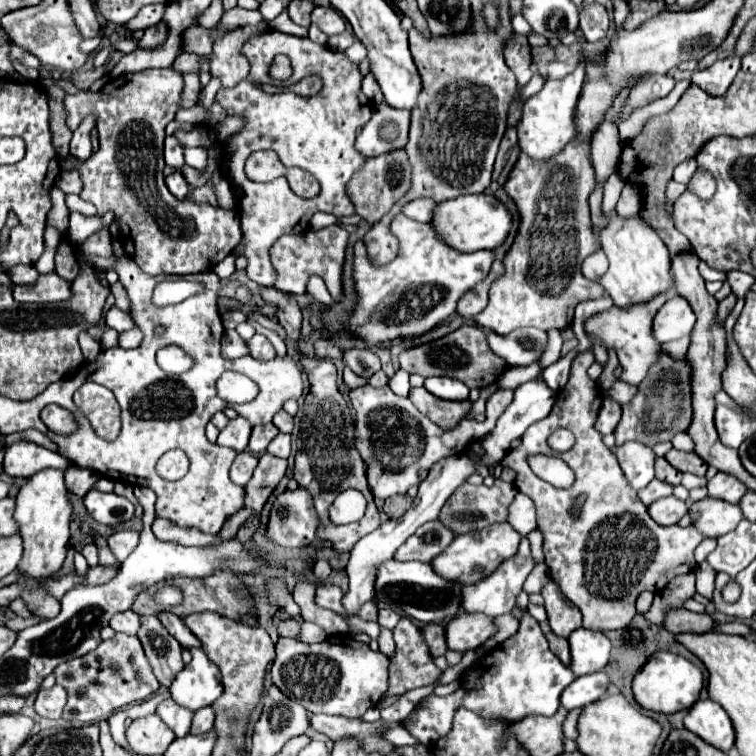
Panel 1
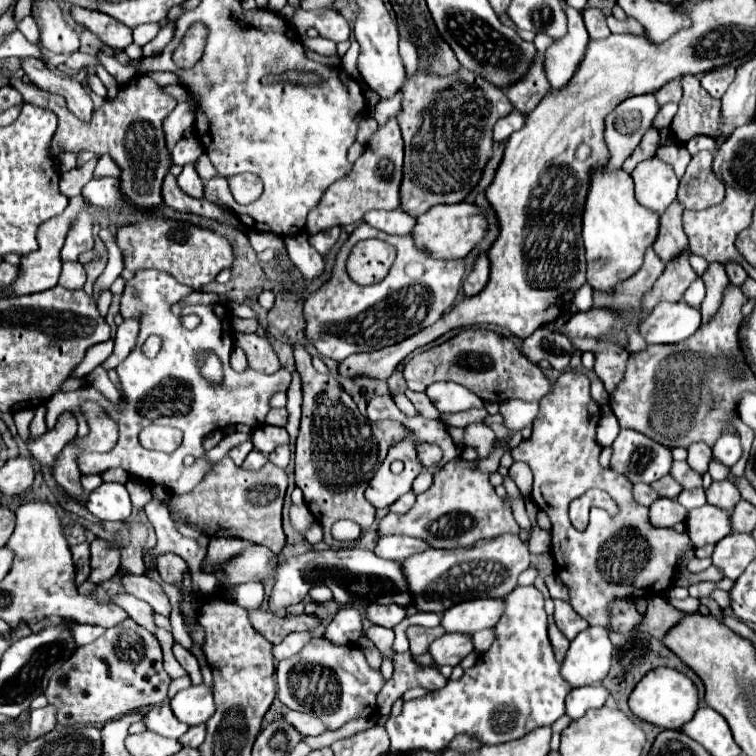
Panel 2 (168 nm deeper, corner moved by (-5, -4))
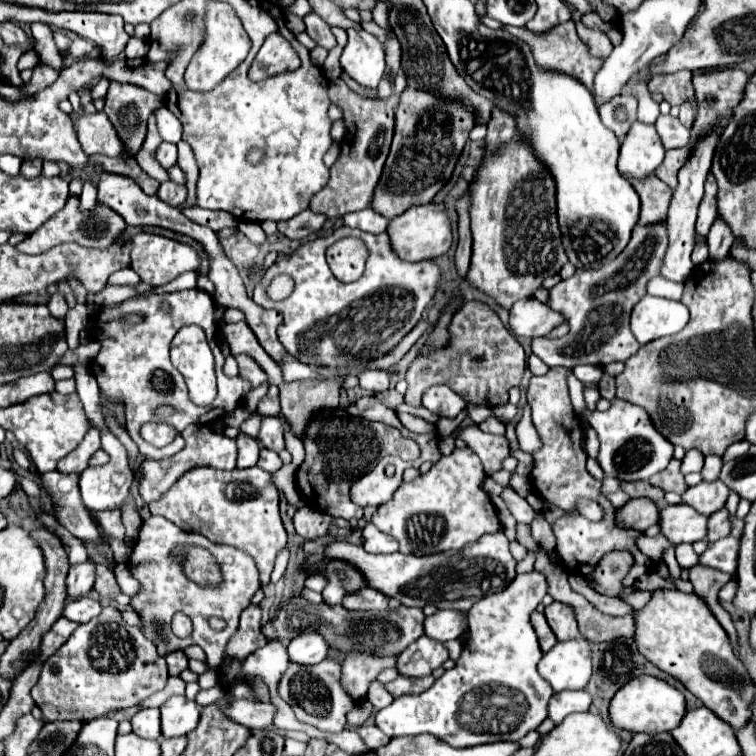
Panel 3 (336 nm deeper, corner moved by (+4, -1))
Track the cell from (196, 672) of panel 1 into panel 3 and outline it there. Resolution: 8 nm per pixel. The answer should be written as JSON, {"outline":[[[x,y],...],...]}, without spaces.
{"outline":[[[174,696],[164,706],[160,706],[160,714],[162,714],[162,738],[176,738],[186,736],[196,728],[200,708],[186,696]]]}

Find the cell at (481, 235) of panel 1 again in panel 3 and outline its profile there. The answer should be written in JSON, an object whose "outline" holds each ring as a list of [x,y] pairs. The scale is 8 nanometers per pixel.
{"outline":[[[424,204],[424,206],[412,206],[398,218],[390,220],[386,234],[390,238],[392,250],[398,254],[398,258],[406,262],[418,262],[418,260],[432,260],[436,256],[442,256],[452,242],[450,234],[450,218],[442,204]]]}

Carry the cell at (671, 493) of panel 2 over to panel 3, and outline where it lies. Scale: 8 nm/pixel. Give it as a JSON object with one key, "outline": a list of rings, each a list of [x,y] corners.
{"outline":[[[622,482],[622,490],[630,496],[630,498],[650,498],[656,504],[664,502],[664,492],[650,486],[648,482]]]}

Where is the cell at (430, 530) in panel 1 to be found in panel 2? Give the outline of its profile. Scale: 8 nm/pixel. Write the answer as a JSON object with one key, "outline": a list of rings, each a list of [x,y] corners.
{"outline":[[[385,535],[379,539],[375,553],[383,559],[393,559],[393,561],[403,561],[415,553],[427,551],[429,545],[423,539],[409,537],[409,535]]]}

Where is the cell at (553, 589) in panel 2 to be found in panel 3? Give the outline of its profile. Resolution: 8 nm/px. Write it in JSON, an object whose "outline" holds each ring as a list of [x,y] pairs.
{"outline":[[[584,638],[558,642],[538,662],[538,674],[554,692],[582,690],[592,674],[590,642],[584,642]]]}

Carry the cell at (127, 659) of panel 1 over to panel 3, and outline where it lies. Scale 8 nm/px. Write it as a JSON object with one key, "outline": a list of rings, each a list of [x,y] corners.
{"outline":[[[106,606],[98,618],[80,624],[72,632],[72,636],[64,642],[64,646],[48,658],[48,662],[42,666],[40,680],[32,688],[32,698],[42,710],[46,722],[52,720],[88,722],[100,718],[102,714],[108,714],[114,708],[138,706],[144,698],[162,690],[166,686],[166,678],[168,678],[166,660],[154,654],[154,644],[146,636],[142,636],[140,628],[128,626],[114,606]]]}

